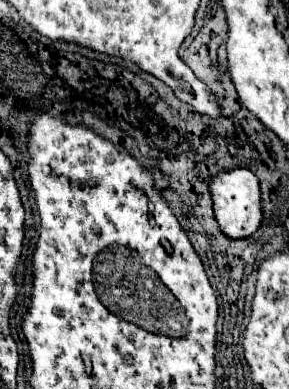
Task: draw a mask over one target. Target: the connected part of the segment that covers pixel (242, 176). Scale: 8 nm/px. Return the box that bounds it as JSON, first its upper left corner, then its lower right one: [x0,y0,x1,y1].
[210,168,262,238]

